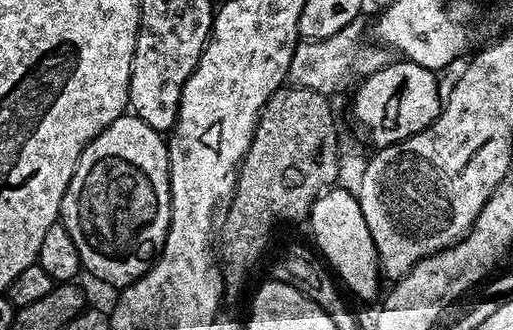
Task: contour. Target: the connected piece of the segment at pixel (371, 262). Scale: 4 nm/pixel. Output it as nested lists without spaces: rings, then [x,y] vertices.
[[[338,189],[324,191],[312,204],[308,225],[314,233],[313,245],[324,259],[325,265],[336,275],[337,281],[347,291],[350,289],[356,297],[370,302],[374,297],[379,297],[378,253],[376,246],[372,244],[372,232],[368,232],[368,220],[364,220],[364,212],[360,212],[357,197],[351,191],[349,194],[346,190]]]

